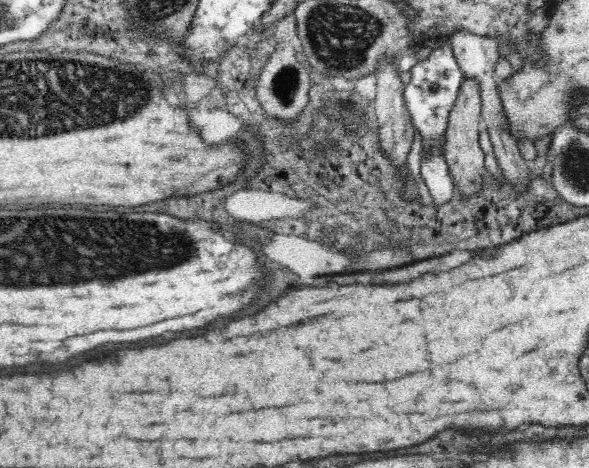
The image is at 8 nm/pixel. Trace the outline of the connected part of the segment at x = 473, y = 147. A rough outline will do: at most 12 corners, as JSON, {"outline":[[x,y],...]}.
{"outline":[[478,83],[459,88],[445,157],[459,192],[484,185]]}

